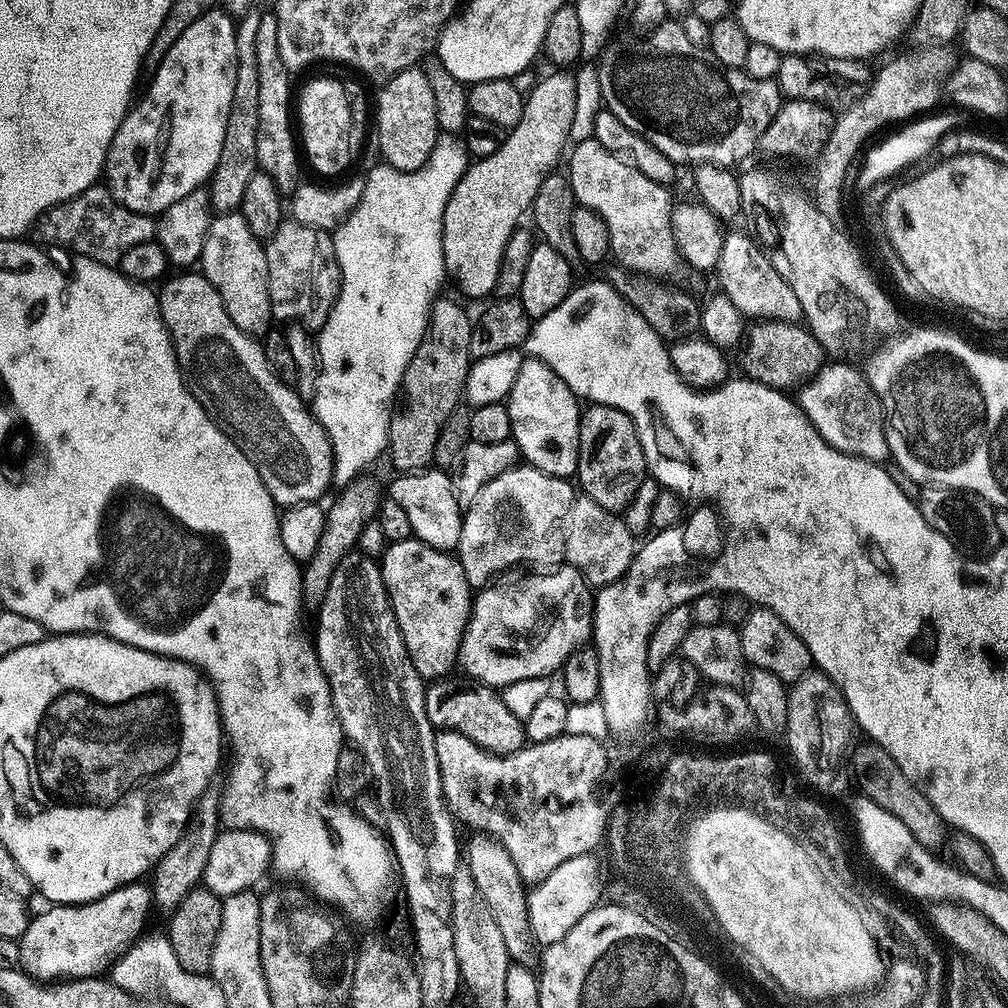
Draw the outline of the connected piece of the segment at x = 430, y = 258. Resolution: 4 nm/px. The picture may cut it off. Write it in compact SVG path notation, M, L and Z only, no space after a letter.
M456 134L437 135L436 145L430 154L430 158L426 158L426 162L422 166L418 166L418 170L403 172L393 168L387 162L380 162L377 168L369 170L368 176L363 177L364 189L358 206L354 206L354 210L344 219L344 223L334 229L332 241L340 267L340 292L336 295L334 306L330 310L323 328L318 333L318 367L320 373L316 379L316 396L310 402L310 408L316 417L316 421L324 427L324 433L328 436L328 442L332 447L332 479L336 484L340 483L340 486L347 486L359 479L360 476L365 475L371 469L368 467L380 455L382 457L385 455L388 446L388 426L392 417L394 401L400 391L404 371L410 362L410 358L414 358L414 354L424 337L424 331L428 329L428 313L432 307L432 301L437 299L439 293L436 291L439 290L440 283L446 280L443 260L443 215L446 214L447 202L449 202L451 194L454 193L454 188L458 186L459 180L463 178L463 174L469 165L468 149L465 148L463 139Z

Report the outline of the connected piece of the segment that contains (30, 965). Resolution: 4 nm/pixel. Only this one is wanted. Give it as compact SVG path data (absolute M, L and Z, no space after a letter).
M144 882L116 888L89 904L57 904L45 907L41 916L33 915L20 937L20 964L23 971L41 982L61 978L92 978L125 948L141 939L144 923L154 908L154 892Z

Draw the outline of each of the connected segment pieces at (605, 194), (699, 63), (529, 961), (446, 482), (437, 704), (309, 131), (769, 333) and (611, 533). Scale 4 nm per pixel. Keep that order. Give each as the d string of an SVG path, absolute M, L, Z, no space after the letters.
M581 140L575 145L572 157L568 160L567 175L572 181L572 192L583 207L594 210L606 222L606 230L610 234L610 252L615 263L621 268L631 268L634 272L649 274L668 274L678 264L676 244L672 234L672 209L674 200L668 197L669 189L665 185L646 178L634 166L614 158L610 150L606 150L597 140Z
M665 22L655 25L649 31L652 33L649 34L648 40L635 40L634 37L628 36L625 40L609 39L608 43L604 45L603 51L598 57L598 63L595 65L603 107L607 111L613 112L622 122L626 122L626 126L630 126L630 130L634 130L634 134L642 134L642 138L646 138L651 144L658 146L658 150L662 150L662 154L666 154L666 158L670 158L672 163L677 166L683 166L683 164L689 164L689 166L713 164L719 168L737 166L736 164L742 163L751 152L755 153L759 149L762 134L766 134L766 126L770 126L770 122L774 122L782 103L780 88L775 79L755 80L739 68L722 68L707 48L694 46L694 42L690 42L690 38L686 38L683 23L672 23Z
M481 830L471 834L473 836L469 838L468 844L466 840L463 845L462 856L466 868L468 864L468 876L476 887L475 895L490 910L498 930L502 930L509 961L535 969L538 964L538 948L528 926L528 892L524 880L518 874L518 866L514 866L510 850L506 850L506 846L502 846L502 842L498 842L495 837Z
M435 466L419 472L401 472L393 475L392 485L386 492L391 500L398 502L410 518L415 539L429 544L440 552L451 553L458 546L464 521L462 509L454 498L452 476Z
M464 678L452 679L433 680L425 687L426 718L430 718L433 729L462 734L479 748L496 752L500 756L525 747L524 721L510 714L503 695L497 689L489 684L469 682Z
M320 76L310 81L301 92L299 89L298 104L299 100L298 140L306 160L308 155L313 170L324 176L336 176L346 171L352 158L352 104L348 101L347 90L338 81Z
M756 320L755 322L749 323L746 328L746 342L748 338L748 345L744 348L744 372L743 375L747 377L749 380L757 380L758 382L762 382L766 386L770 386L771 388L778 388L781 390L790 390L788 388L798 386L802 384L804 381L811 379L815 376L817 370L819 368L824 367L826 363L826 349L821 346L820 343L814 338L814 334L808 331L807 327L803 323L800 322L789 322L787 320Z
M583 494L573 499L564 530L564 559L567 567L577 568L593 589L621 580L636 557L637 547L637 537L626 526L623 515L598 506L598 502Z

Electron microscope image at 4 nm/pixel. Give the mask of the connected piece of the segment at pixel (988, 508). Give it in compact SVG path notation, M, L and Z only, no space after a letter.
M930 484L921 487L918 503L922 518L926 518L926 522L938 530L938 534L950 538L950 542L961 553L972 558L983 558L1000 547L1002 541L998 534L996 509L981 496L965 492L962 488L943 488L941 484Z

